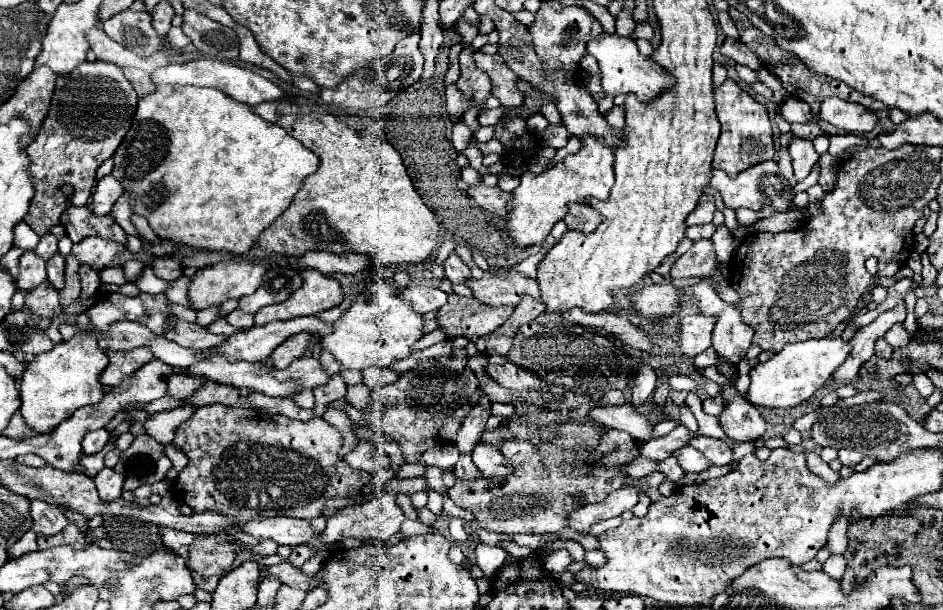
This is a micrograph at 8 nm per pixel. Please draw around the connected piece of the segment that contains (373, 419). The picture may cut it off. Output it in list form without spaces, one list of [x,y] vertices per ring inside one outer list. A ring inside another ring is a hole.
[[[452,349],[450,355],[420,361],[408,373],[402,373],[396,383],[378,387],[372,391],[372,403],[364,409],[366,421],[390,435],[402,449],[406,463],[416,463],[418,457],[442,441],[452,441],[460,429],[460,423],[472,409],[468,395],[478,389],[478,379],[468,369],[468,357],[464,349]]]

